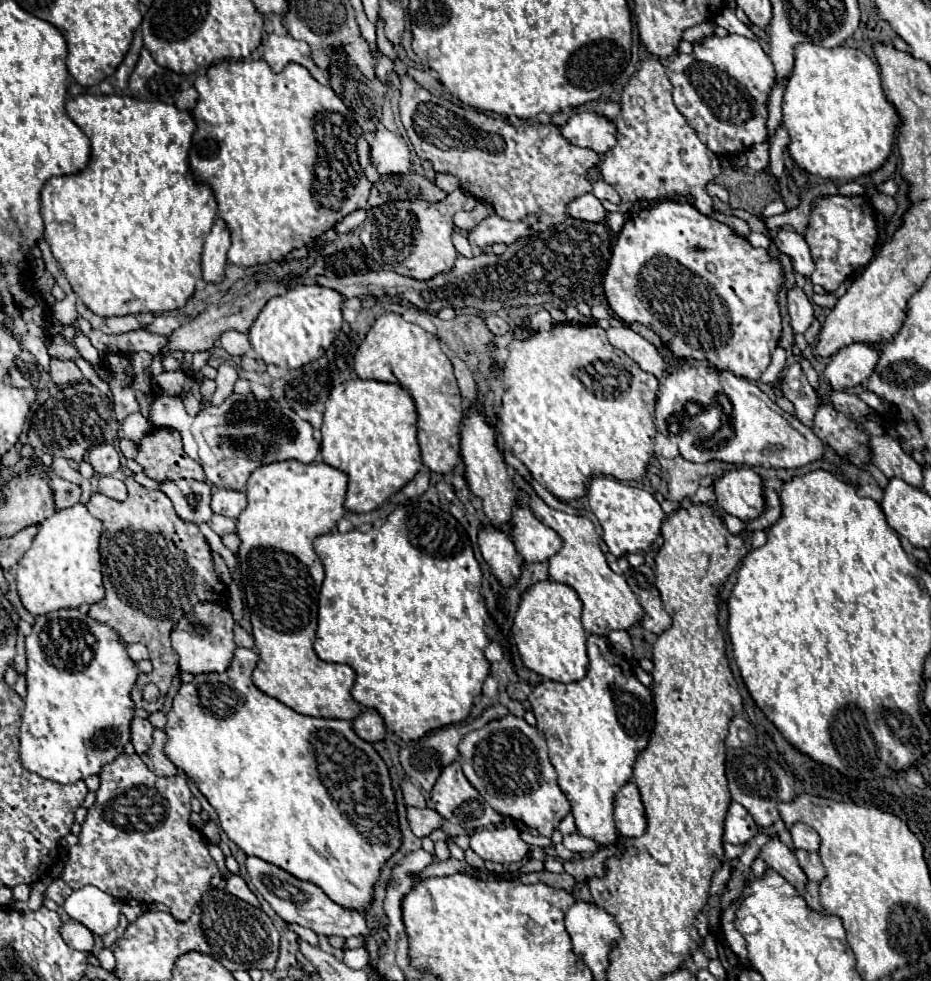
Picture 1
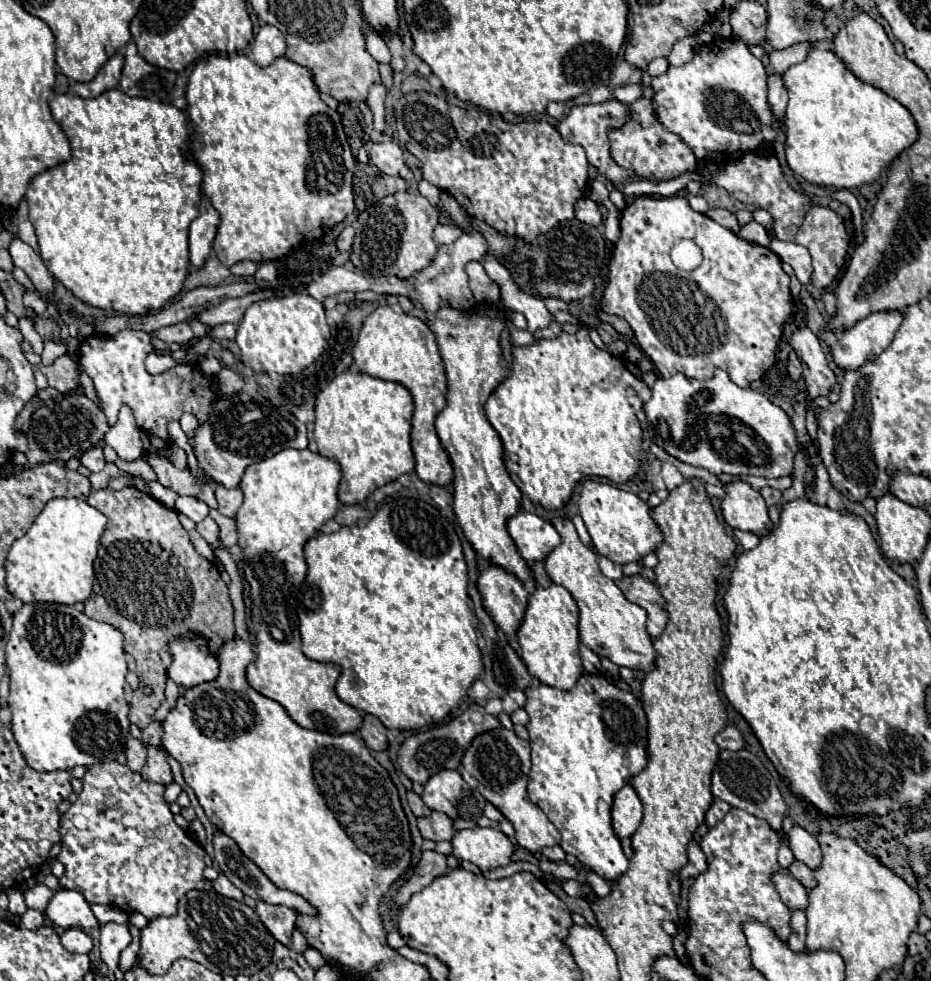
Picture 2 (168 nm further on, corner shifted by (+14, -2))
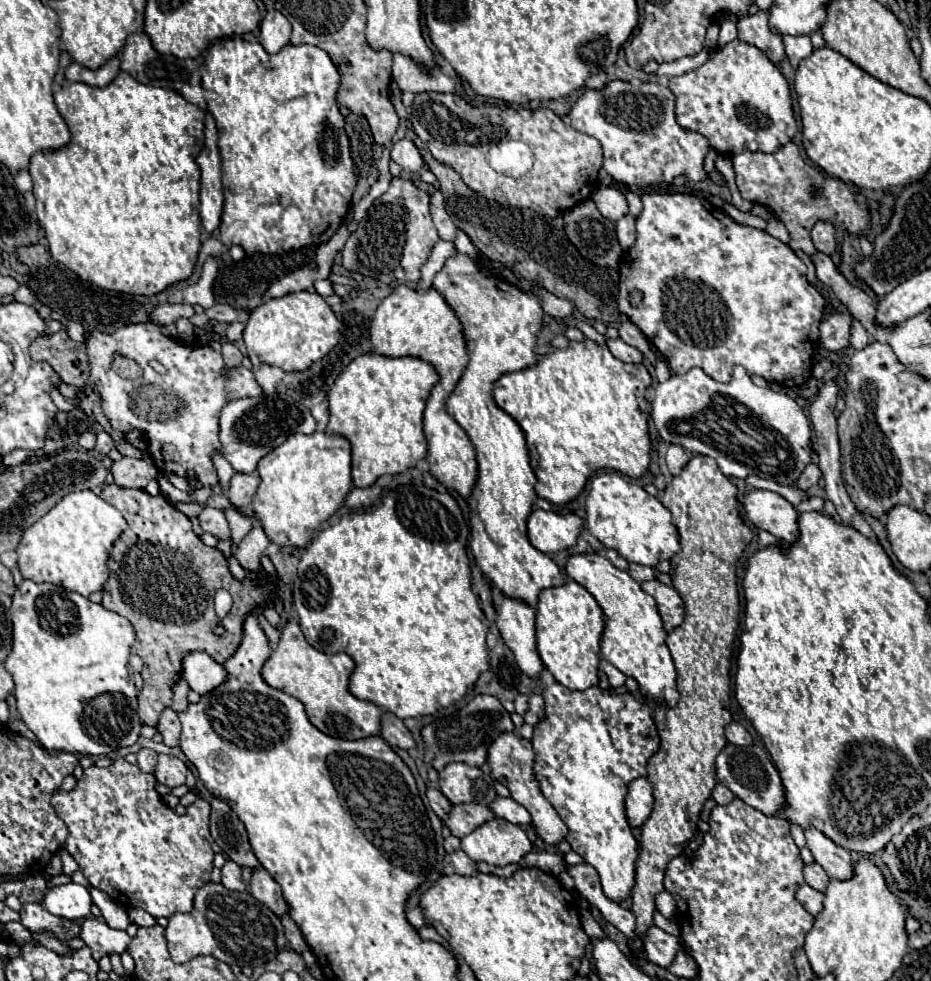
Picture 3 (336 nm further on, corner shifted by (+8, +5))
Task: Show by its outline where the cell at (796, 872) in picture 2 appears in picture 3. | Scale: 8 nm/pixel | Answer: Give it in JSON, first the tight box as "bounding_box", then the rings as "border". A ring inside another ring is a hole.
{"bounding_box":[803,862,829,890],"border":[[[813,862],[813,864],[807,864],[805,868],[803,868],[803,876],[805,876],[805,882],[809,884],[809,886],[813,886],[815,890],[825,890],[827,888],[827,882],[829,882],[829,876],[825,874],[825,870],[817,864],[817,862]]]}

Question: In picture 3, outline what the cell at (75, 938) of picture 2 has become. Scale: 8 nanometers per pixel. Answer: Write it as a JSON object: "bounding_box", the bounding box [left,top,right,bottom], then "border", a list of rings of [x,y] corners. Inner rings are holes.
{"bounding_box":[81,916,131,960],"border":[[[89,916],[81,924],[81,940],[91,948],[93,958],[99,960],[101,956],[109,954],[123,954],[131,942],[127,932],[113,930],[105,922]]]}

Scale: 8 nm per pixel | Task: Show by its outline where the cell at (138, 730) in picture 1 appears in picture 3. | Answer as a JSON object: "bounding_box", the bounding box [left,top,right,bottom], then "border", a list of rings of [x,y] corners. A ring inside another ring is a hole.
{"bounding_box":[137,748,157,772],"border":[[[141,748],[137,752],[137,766],[141,768],[141,772],[153,772],[157,764],[157,752],[151,748]]]}

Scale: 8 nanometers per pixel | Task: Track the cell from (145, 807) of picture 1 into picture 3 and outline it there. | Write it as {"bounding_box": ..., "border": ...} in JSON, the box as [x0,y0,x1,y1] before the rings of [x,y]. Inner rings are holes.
{"bounding_box":[51,758,213,918],"border":[[[115,758],[107,768],[85,768],[83,778],[77,782],[75,790],[55,792],[51,806],[69,828],[65,842],[67,852],[75,858],[83,876],[93,888],[109,894],[117,904],[125,908],[143,908],[155,918],[169,918],[177,912],[189,912],[195,892],[211,880],[213,842],[209,834],[209,804],[199,798],[191,804],[191,808],[187,808],[187,814],[179,816],[165,804],[155,784],[157,780],[153,774],[143,774],[125,758]]]}

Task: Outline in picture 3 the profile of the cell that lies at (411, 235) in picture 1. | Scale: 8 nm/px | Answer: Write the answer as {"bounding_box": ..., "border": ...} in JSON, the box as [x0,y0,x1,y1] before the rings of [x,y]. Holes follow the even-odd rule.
{"bounding_box":[343,176,439,282],"border":[[[393,176],[389,190],[373,202],[367,216],[359,222],[357,232],[349,236],[343,248],[343,266],[363,276],[389,282],[389,274],[393,276],[395,264],[399,260],[399,266],[405,270],[405,280],[417,282],[419,268],[425,264],[433,246],[439,242],[439,234],[429,212],[429,200],[429,192],[415,186],[411,180]]]}

